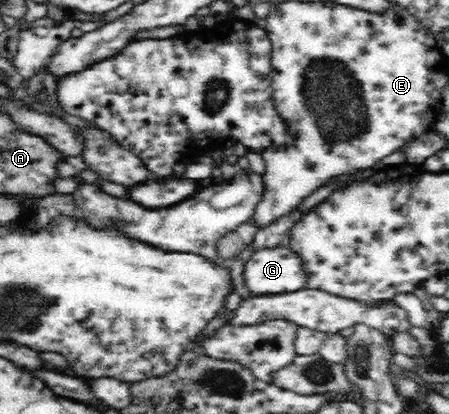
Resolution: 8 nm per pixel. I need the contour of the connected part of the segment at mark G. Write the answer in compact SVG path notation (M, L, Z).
M290 247L256 249L242 265L242 283L247 288L247 299L304 288L306 274Z

